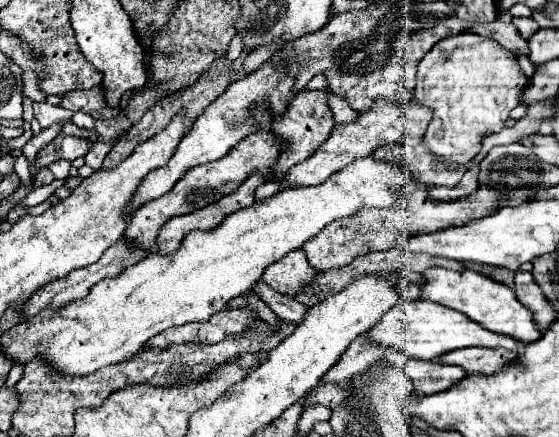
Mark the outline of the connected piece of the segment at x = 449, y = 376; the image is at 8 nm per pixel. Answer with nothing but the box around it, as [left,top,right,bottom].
[406,357,466,395]

